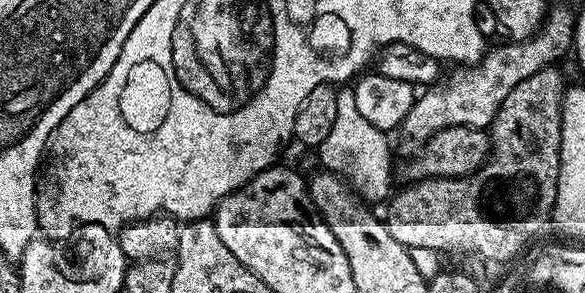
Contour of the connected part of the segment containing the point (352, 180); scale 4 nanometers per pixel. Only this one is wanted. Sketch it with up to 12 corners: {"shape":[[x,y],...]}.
{"shape":[[337,91],[317,155],[368,205],[392,195],[388,133]]}

